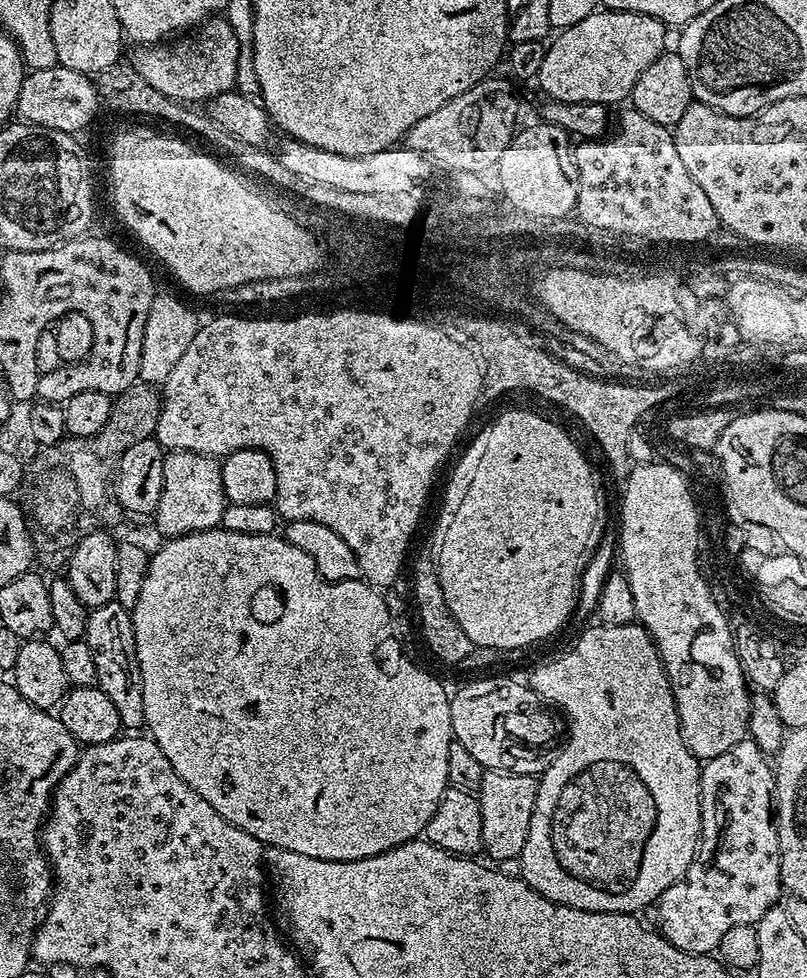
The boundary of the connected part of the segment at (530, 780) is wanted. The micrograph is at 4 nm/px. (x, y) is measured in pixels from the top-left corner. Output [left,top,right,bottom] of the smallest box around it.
[478,771,540,861]

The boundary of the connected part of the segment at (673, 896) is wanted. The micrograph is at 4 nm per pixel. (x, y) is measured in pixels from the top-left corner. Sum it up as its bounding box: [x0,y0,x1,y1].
[658,738,781,956]

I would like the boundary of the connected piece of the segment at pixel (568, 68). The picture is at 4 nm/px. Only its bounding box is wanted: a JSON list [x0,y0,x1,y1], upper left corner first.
[538,12,666,106]

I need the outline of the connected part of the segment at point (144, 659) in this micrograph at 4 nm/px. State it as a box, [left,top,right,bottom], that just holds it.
[130,526,454,860]

